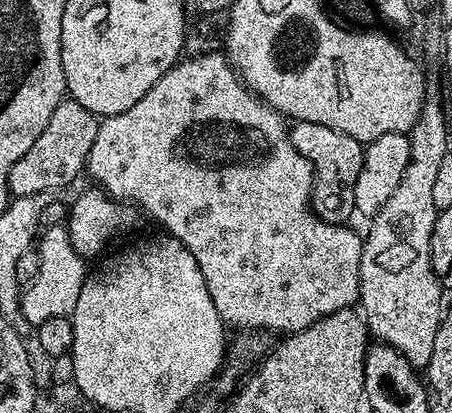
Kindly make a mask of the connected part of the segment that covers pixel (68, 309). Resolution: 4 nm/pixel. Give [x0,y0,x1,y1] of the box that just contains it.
[21,226,87,325]

